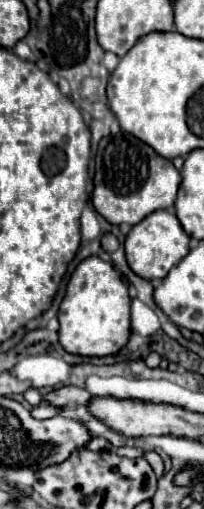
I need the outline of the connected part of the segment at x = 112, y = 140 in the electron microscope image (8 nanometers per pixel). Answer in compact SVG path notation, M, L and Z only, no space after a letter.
M118 133L114 137L110 135L100 141L96 153L92 205L108 223L128 223L134 227L154 211L172 209L180 181L180 173L172 161L162 159L150 145L142 143L130 133Z

